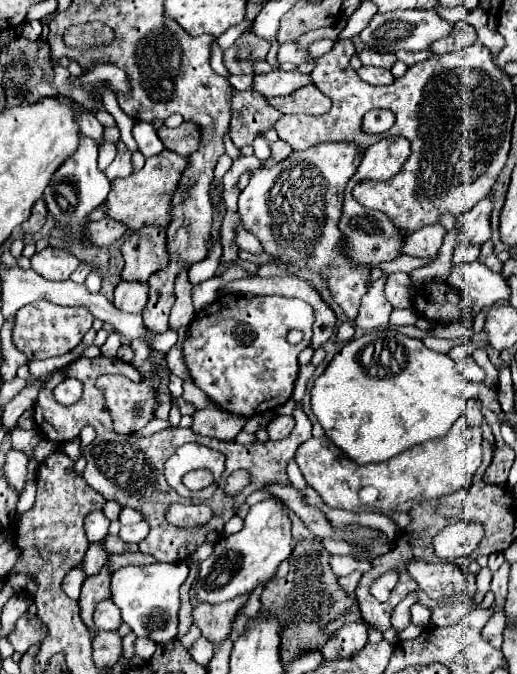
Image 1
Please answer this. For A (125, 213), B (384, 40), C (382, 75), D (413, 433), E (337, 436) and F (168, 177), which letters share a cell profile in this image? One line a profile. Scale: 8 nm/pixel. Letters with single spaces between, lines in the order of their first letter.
A F
B
C
D E

